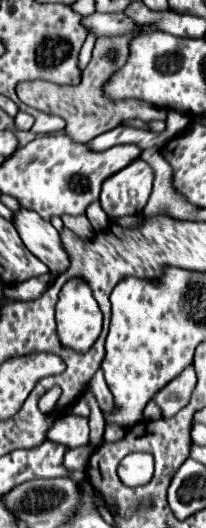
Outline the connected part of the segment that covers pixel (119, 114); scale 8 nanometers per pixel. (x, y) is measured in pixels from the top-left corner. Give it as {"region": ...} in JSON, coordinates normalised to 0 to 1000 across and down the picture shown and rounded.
{"region":[[[573,68],[544,76],[466,76],[447,114],[398,140],[398,155],[369,163],[291,163],[223,152],[155,152],[155,155],[97,155],[78,163],[78,178],[117,197],[155,205],[301,220],[320,227],[320,254],[340,254],[359,269],[427,269],[437,261],[573,239],[612,223],[680,223],[699,231],[806,227],[806,212],[786,212],[777,205],[748,205],[738,197],[689,197],[689,189],[592,189],[573,197],[544,197],[544,189],[515,189],[495,182],[495,159],[534,148],[544,136],[563,136],[612,117],[621,80],[631,80],[631,68]]]}

